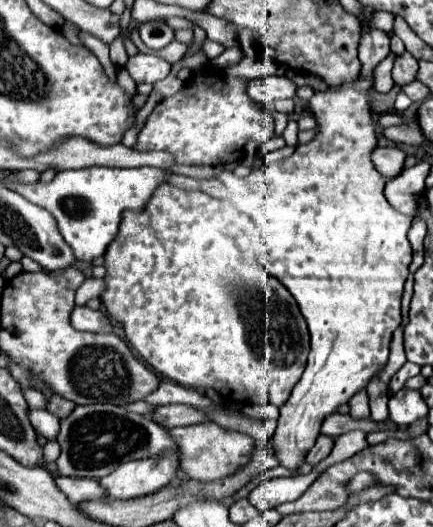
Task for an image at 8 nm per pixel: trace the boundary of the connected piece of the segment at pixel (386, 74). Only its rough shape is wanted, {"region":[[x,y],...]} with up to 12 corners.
{"region":[[390,53],[372,73],[372,89],[388,93],[394,87]]}

